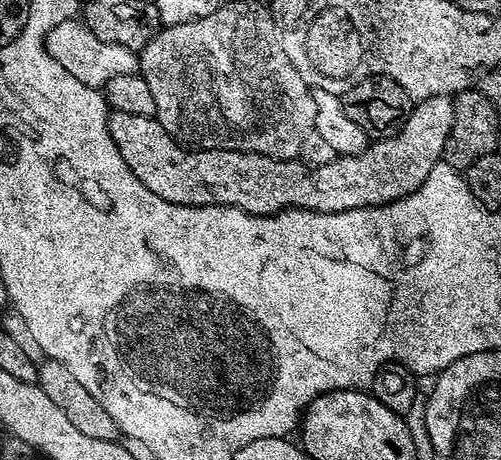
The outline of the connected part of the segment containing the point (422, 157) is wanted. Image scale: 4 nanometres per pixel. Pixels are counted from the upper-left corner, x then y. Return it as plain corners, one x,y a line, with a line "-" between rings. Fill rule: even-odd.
438,95
428,99
420,99
412,106
409,121
397,134
387,139
376,139
368,142
367,148
356,155
340,155
329,165
311,167
299,159
274,159
265,157
256,151
197,151
188,149
178,143
160,125
159,120
150,115
121,113
111,111
107,116
109,137
113,137
113,145
125,157
125,165
133,169
133,177
149,189
149,193
157,193
157,197
165,197
165,201
173,201
173,205
189,205
204,207
205,205
221,205
236,207
248,211
250,215
275,215
279,211
288,211
291,207
300,207
306,211
337,213
358,207
386,208
393,201
412,195
429,177
433,165
443,158
445,141
449,137
449,129
453,129
453,109
455,100
450,95

